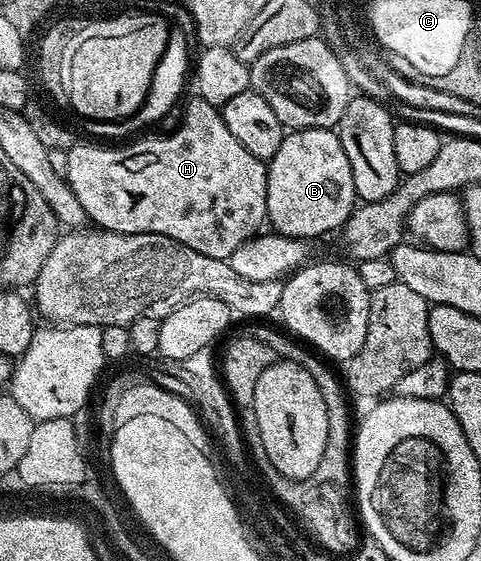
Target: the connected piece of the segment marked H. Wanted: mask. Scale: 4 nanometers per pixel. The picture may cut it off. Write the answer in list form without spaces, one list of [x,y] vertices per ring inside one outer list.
[[[200,97],[193,98],[186,103],[186,112],[182,115],[182,124],[178,131],[164,136],[163,139],[142,139],[139,143],[128,144],[127,147],[101,147],[103,144],[98,141],[75,142],[68,150],[68,169],[64,178],[72,193],[76,193],[76,197],[84,205],[86,218],[95,228],[116,233],[160,233],[164,237],[180,241],[180,245],[188,245],[188,249],[196,249],[196,253],[204,253],[204,257],[229,260],[230,255],[236,253],[236,249],[240,249],[244,241],[259,234],[267,222],[267,164],[255,158],[248,149],[244,149],[244,145],[240,145],[240,141],[236,141],[236,137],[232,137],[228,125],[224,125],[224,117],[219,108]]]

